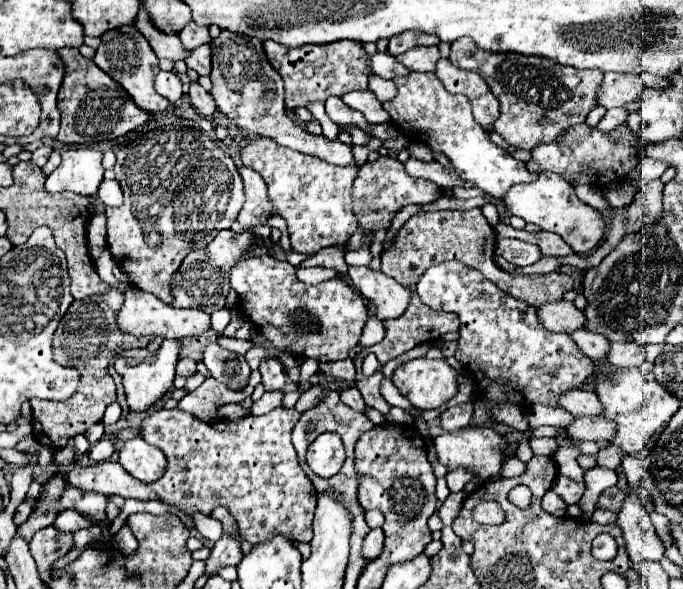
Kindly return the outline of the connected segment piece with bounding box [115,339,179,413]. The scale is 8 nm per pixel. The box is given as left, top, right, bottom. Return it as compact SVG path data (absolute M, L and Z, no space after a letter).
M167 339L161 343L161 347L157 349L155 355L147 357L143 363L135 365L135 367L127 367L125 359L117 359L115 361L115 371L119 375L123 375L123 387L125 387L125 397L127 397L127 405L133 413L143 413L147 411L151 405L155 405L173 385L175 379L175 365L179 359L179 341Z

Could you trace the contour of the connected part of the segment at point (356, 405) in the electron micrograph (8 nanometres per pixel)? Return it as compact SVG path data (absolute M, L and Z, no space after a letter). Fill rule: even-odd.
M345 385L345 387L339 387L339 395L341 395L341 399L343 399L343 403L345 405L349 405L351 409L355 409L355 411L361 411L361 413L365 413L365 403L363 403L363 397L361 397L361 393L359 393L359 389L355 387L355 385Z

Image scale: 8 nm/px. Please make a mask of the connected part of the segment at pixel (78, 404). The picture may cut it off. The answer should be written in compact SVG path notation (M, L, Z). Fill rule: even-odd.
M117 289L107 291L107 295L99 299L83 299L73 301L59 327L53 335L53 359L61 365L71 365L79 371L79 387L75 395L65 401L45 401L45 399L31 399L33 409L33 429L35 441L45 447L65 447L69 439L79 433L85 433L87 427L99 423L107 405L115 403L115 383L109 375L109 361L125 349L139 349L137 337L121 333L117 325L117 311L123 307L123 295Z

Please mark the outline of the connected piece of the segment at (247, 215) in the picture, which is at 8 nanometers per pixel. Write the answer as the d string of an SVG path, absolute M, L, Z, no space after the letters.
M249 167L239 169L239 173L245 183L245 203L237 221L251 229L257 225L267 225L267 219L273 215L273 205L267 199L265 181L261 179L259 173L249 171Z

